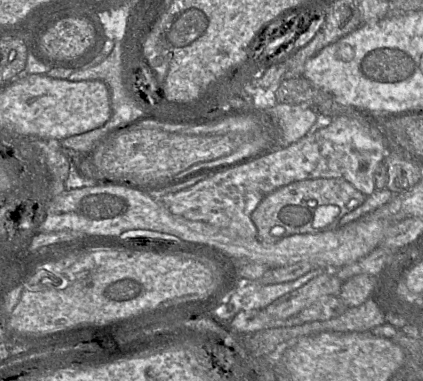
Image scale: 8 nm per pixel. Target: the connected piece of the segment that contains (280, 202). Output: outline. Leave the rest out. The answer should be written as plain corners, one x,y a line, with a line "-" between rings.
342,178
296,181
265,196
251,214
261,242
276,243
295,234
317,234
338,227
340,219
365,201
366,196

